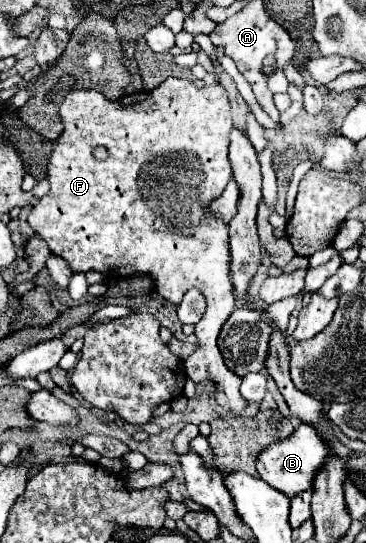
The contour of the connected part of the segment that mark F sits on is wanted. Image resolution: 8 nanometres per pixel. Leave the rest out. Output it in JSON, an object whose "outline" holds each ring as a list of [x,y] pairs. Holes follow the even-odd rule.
{"outline":[[[165,79],[165,81],[163,81],[157,89],[153,89],[153,91],[141,91],[141,93],[135,93],[135,95],[125,95],[125,97],[121,97],[121,99],[117,99],[117,101],[107,101],[101,93],[95,93],[95,91],[91,91],[91,93],[85,93],[85,91],[71,91],[71,93],[65,97],[63,105],[61,105],[61,119],[63,119],[65,129],[63,129],[61,137],[57,139],[55,149],[53,149],[53,153],[51,153],[51,157],[49,157],[49,163],[47,163],[47,179],[49,179],[51,189],[49,189],[49,193],[47,193],[45,197],[41,197],[39,203],[31,209],[31,213],[29,213],[29,217],[27,217],[29,225],[33,227],[33,231],[35,231],[37,235],[41,235],[41,237],[47,241],[51,253],[63,257],[63,259],[69,263],[69,267],[71,267],[73,271],[83,271],[83,273],[85,273],[85,271],[103,271],[103,273],[107,273],[109,277],[131,277],[131,275],[137,275],[137,273],[139,273],[139,275],[145,273],[145,275],[151,275],[151,277],[155,279],[155,289],[157,289],[157,293],[159,293],[163,299],[171,301],[171,303],[173,303],[173,271],[177,271],[177,297],[179,297],[179,299],[185,295],[185,291],[187,291],[189,287],[201,289],[203,295],[207,297],[207,311],[205,311],[205,315],[203,315],[201,320],[195,325],[194,333],[197,337],[197,349],[195,349],[187,359],[183,359],[185,373],[187,373],[187,377],[191,377],[193,381],[211,379],[211,381],[215,383],[213,395],[215,395],[217,405],[221,405],[223,409],[229,409],[231,413],[237,413],[237,415],[239,415],[239,413],[247,407],[247,401],[245,401],[245,399],[241,397],[241,393],[239,393],[241,379],[239,379],[235,373],[231,373],[231,371],[227,369],[227,365],[225,365],[225,361],[223,361],[223,357],[221,357],[221,353],[219,353],[219,347],[217,347],[217,335],[219,335],[223,323],[227,321],[227,317],[229,317],[231,311],[233,311],[233,293],[231,293],[231,291],[233,291],[233,285],[231,285],[231,281],[229,281],[229,259],[231,259],[231,255],[229,255],[229,237],[227,237],[227,225],[221,223],[221,219],[215,219],[215,217],[209,219],[209,217],[207,217],[207,205],[211,203],[211,199],[215,199],[215,197],[219,197],[219,195],[223,193],[225,185],[227,185],[229,179],[231,179],[231,163],[229,163],[229,159],[227,159],[227,145],[229,145],[227,135],[229,135],[229,131],[233,129],[233,125],[231,125],[231,113],[229,113],[229,99],[227,99],[227,93],[225,93],[223,85],[213,83],[211,87],[201,87],[201,89],[199,89],[195,83],[185,81],[185,79]],[[95,147],[105,147],[105,149],[107,149],[107,159],[105,159],[105,161],[97,161],[97,159],[93,157],[93,149],[95,149]]]}

